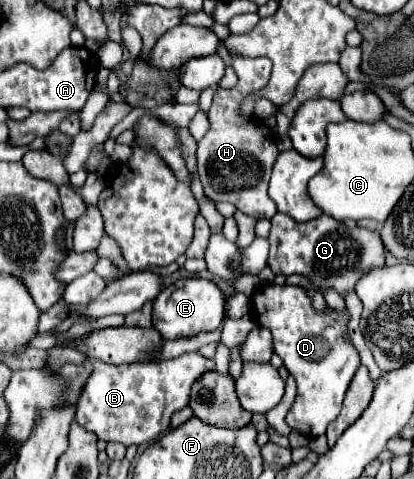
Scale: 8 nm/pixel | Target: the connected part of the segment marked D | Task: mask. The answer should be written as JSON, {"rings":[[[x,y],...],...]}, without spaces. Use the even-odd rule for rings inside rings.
{"rings":[[[287,285],[259,287],[251,297],[251,305],[253,319],[273,333],[275,353],[283,359],[287,371],[297,381],[297,397],[285,423],[309,439],[325,435],[327,425],[339,415],[345,391],[359,367],[357,349],[343,339],[349,315],[337,315],[335,311],[329,315],[317,315],[307,293],[301,287]],[[329,353],[333,353],[333,357],[327,357]]]}

